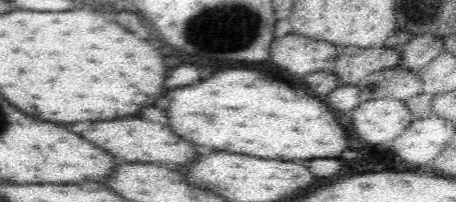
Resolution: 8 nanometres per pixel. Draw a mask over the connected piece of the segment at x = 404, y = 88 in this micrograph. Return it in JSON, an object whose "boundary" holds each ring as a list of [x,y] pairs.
{"boundary":[[[397,65],[368,74],[357,87],[362,100],[397,98],[405,101],[418,95],[422,85],[415,71]]]}

